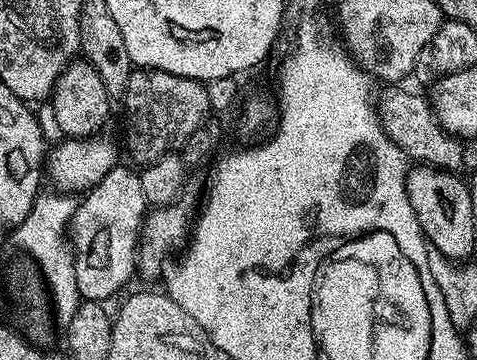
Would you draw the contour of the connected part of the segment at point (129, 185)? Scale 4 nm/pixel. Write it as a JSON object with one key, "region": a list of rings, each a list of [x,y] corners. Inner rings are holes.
{"region":[[[115,166],[100,184],[85,191],[72,215],[70,243],[76,258],[81,300],[108,302],[115,292],[123,293],[132,275],[137,275],[136,258],[150,205],[146,194],[142,194],[140,172],[135,167],[127,167]]]}

